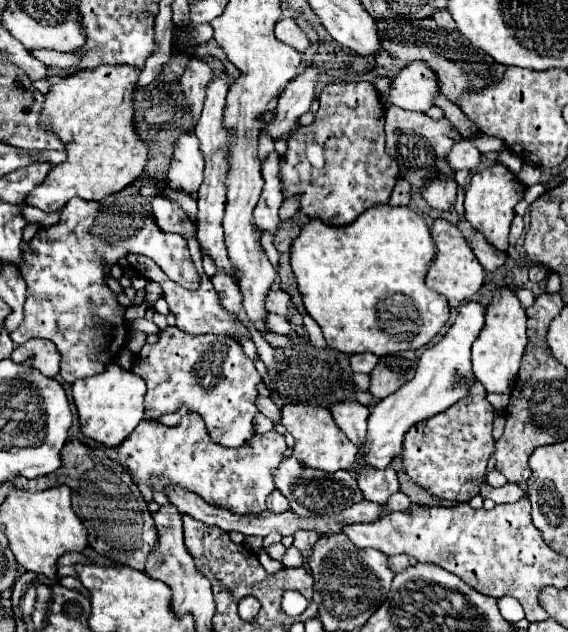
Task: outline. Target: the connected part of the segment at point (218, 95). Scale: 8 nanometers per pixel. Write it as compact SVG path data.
M221 74L219 78L215 78L211 82L211 86L207 88L203 114L201 114L201 118L197 122L197 128L195 128L195 136L199 138L201 152L205 156L205 180L203 180L203 184L201 184L199 192L197 192L197 206L199 206L199 212L197 212L197 240L201 244L201 250L213 260L217 270L229 274L237 284L239 282L237 272L235 272L235 266L229 260L227 246L225 246L225 240L223 240L223 226L221 226L223 210L225 210L225 172L227 172L225 150L227 150L227 146L231 142L231 134L227 134L227 130L223 130L223 106L225 106L225 96L227 96L229 86L231 84L227 82L225 74Z

